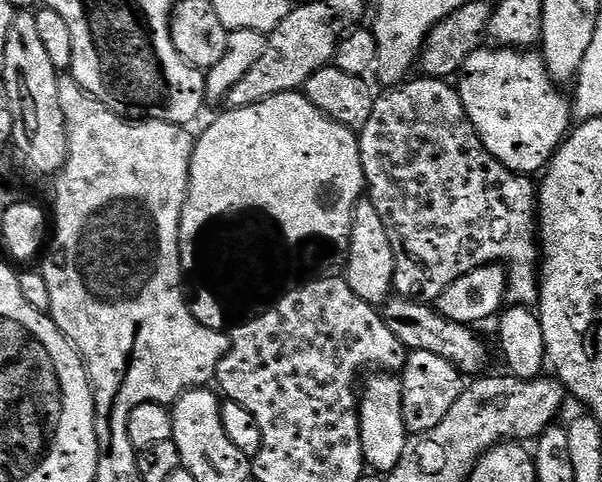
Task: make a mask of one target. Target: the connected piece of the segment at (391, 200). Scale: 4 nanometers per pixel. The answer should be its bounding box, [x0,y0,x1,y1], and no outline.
[358,76,540,307]

